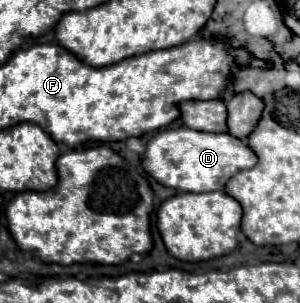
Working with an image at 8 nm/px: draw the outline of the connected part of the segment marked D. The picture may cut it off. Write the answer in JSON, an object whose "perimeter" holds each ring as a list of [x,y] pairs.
{"perimeter":[[[186,126],[166,128],[156,132],[142,156],[142,168],[162,186],[182,192],[212,192],[222,190],[224,184],[240,170],[248,170],[258,162],[250,146],[230,134],[196,132]]]}

